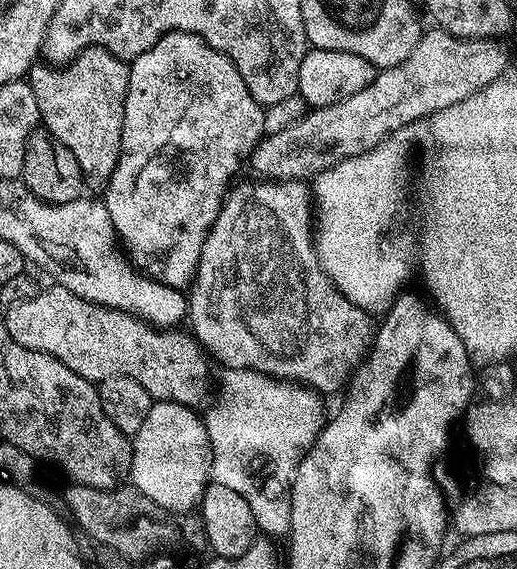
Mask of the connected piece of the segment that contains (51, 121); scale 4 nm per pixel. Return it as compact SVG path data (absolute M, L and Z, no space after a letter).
M86 47L62 65L36 61L31 66L29 82L46 133L73 153L88 184L107 184L121 153L128 64L104 47Z

